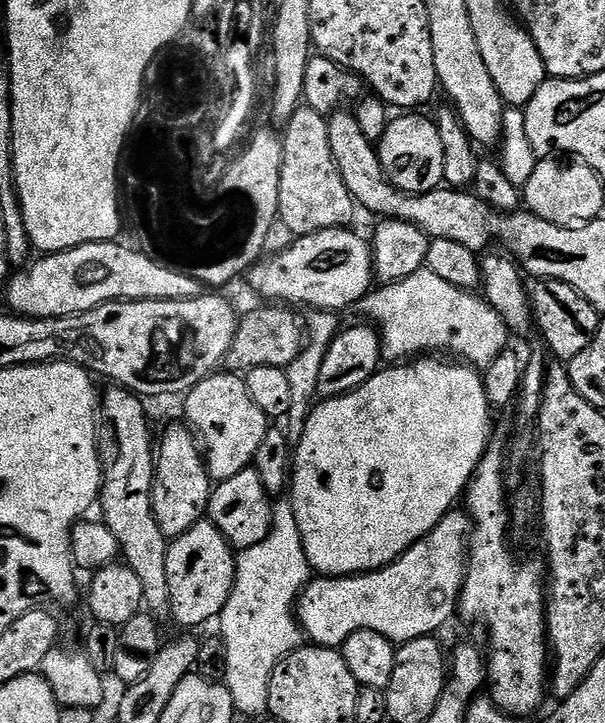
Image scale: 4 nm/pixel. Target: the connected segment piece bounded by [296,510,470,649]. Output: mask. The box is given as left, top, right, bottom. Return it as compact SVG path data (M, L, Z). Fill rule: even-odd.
M464 510L447 512L410 550L400 555L399 560L387 564L373 572L361 572L358 576L326 576L313 579L300 593L296 605L296 618L304 635L313 645L322 648L339 649L346 642L350 634L358 630L374 630L382 634L387 640L399 646L410 642L414 638L422 638L436 634L444 622L451 616L457 615L460 602L460 591L464 585L464 570L468 563L468 537L470 535L470 521Z

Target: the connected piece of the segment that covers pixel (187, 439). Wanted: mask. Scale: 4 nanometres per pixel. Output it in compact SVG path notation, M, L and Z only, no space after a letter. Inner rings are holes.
M184 422L170 425L164 432L164 441L158 444L156 477L152 483L154 518L158 518L162 534L169 538L181 536L190 526L205 519L213 487L214 481L208 475L202 444L195 431Z

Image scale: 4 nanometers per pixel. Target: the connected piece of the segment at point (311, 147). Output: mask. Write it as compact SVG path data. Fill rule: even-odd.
M302 106L288 119L282 128L282 166L278 182L278 202L280 203L279 223L290 226L293 237L309 236L331 228L347 228L353 222L358 205L353 200L350 190L346 190L346 182L342 182L342 174L338 174L338 166L334 162L334 154L330 154L330 130L325 113Z

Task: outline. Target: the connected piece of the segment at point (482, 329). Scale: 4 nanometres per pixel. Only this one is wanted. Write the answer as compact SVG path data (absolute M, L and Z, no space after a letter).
M421 270L410 274L405 280L396 284L385 284L377 287L375 291L364 297L362 309L374 321L375 327L380 333L382 352L389 361L404 362L409 358L419 357L421 354L448 354L453 352L453 357L459 358L469 366L475 366L483 370L498 358L509 347L510 333L506 322L491 308L483 295L475 291L459 288L446 278L438 278L438 274L427 270Z

